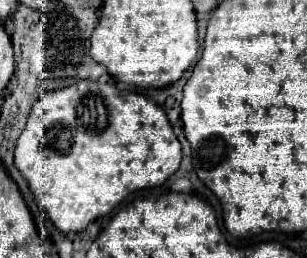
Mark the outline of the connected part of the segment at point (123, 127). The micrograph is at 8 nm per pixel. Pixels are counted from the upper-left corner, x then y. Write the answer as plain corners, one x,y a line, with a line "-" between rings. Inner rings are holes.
78,80
62,90
46,92
32,106
26,128
16,144
16,168
28,180
54,226
64,234
84,230
92,220
108,214
130,192
164,184
178,170
180,160
180,142
166,112
154,100
138,92
120,92
114,86
102,88
92,80
-
100,104
106,108
106,118
100,118

